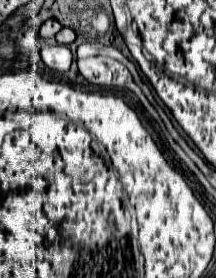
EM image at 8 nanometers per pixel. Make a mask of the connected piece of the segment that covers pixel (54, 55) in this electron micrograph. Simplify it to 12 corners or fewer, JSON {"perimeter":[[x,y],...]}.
{"perimeter":[[44,45],[42,59],[64,73],[72,65],[66,45]]}

